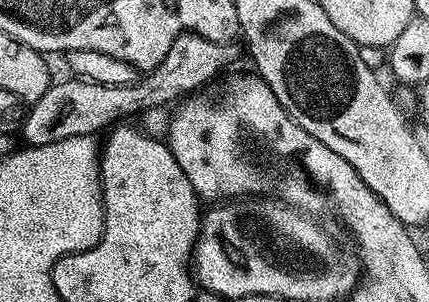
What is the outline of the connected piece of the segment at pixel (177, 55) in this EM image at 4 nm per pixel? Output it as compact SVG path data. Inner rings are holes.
M177 34L174 41L162 56L156 69L149 70L140 80L130 85L98 85L95 81L69 79L55 80L29 106L26 122L22 125L22 137L27 146L47 145L60 139L70 139L78 134L94 135L97 129L105 130L113 123L126 119L144 110L150 111L162 107L172 101L177 102L184 96L197 92L197 83L202 73L224 70L232 64L236 53L230 44L208 40L203 34ZM106 125L106 126L105 126Z

